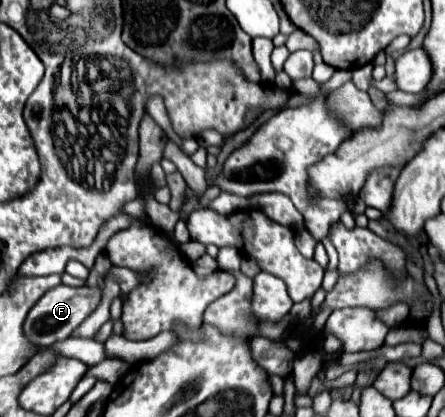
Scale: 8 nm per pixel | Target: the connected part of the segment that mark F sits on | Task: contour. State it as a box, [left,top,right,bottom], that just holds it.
[24,286,100,346]

